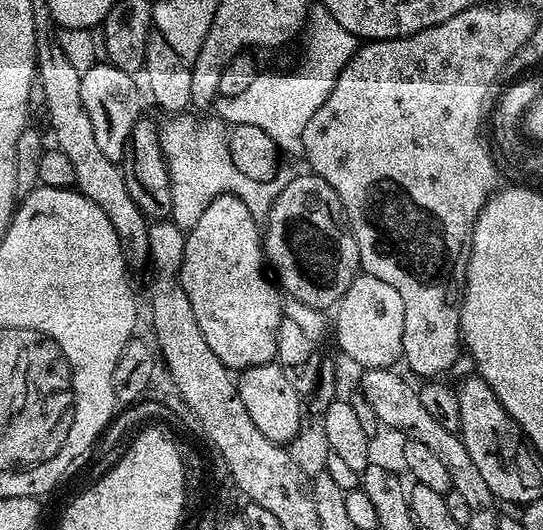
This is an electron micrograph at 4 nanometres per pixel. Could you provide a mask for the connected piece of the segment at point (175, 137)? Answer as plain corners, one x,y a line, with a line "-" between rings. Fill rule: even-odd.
185,112
167,119
165,126
159,127
160,147
164,153
164,162
168,166
168,191
172,193
171,221
187,232
198,224
198,216
219,194
236,194
250,208
257,220
267,218
277,191
272,182
250,180
242,176
230,160
228,135
219,121
196,123
191,113

